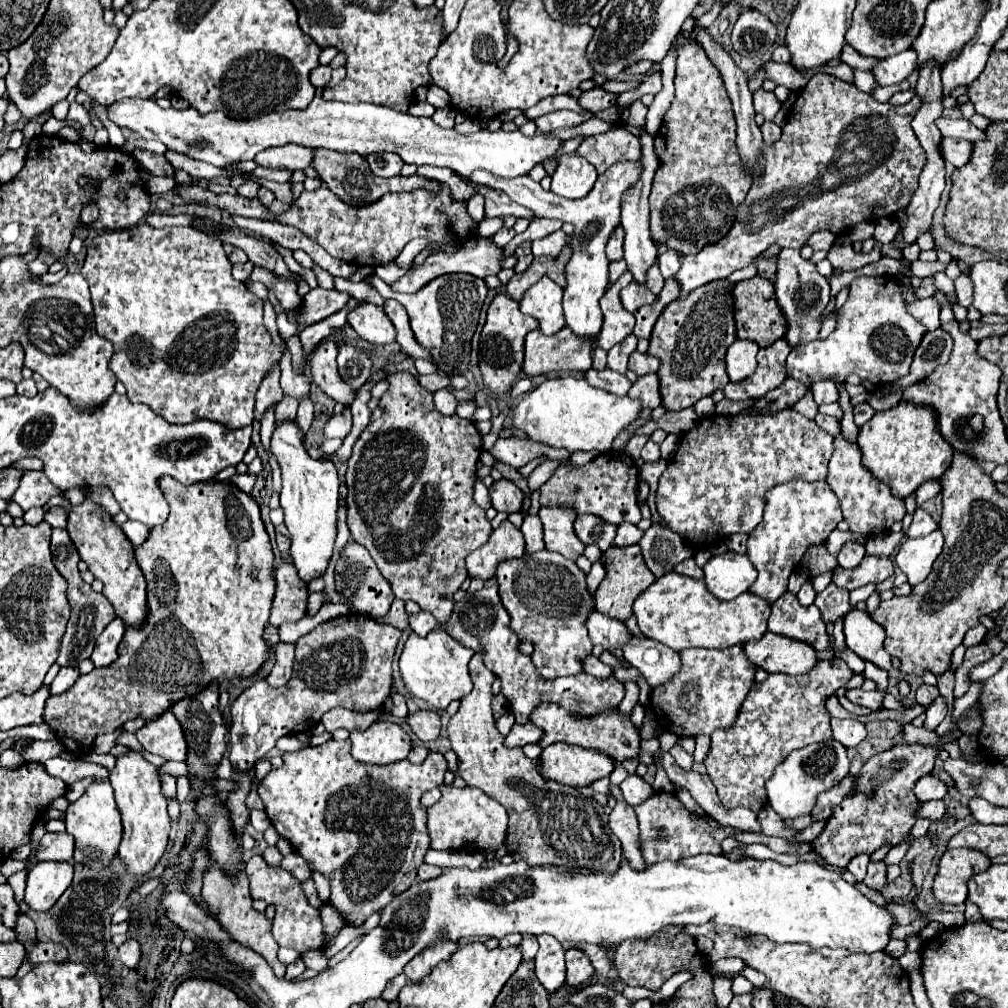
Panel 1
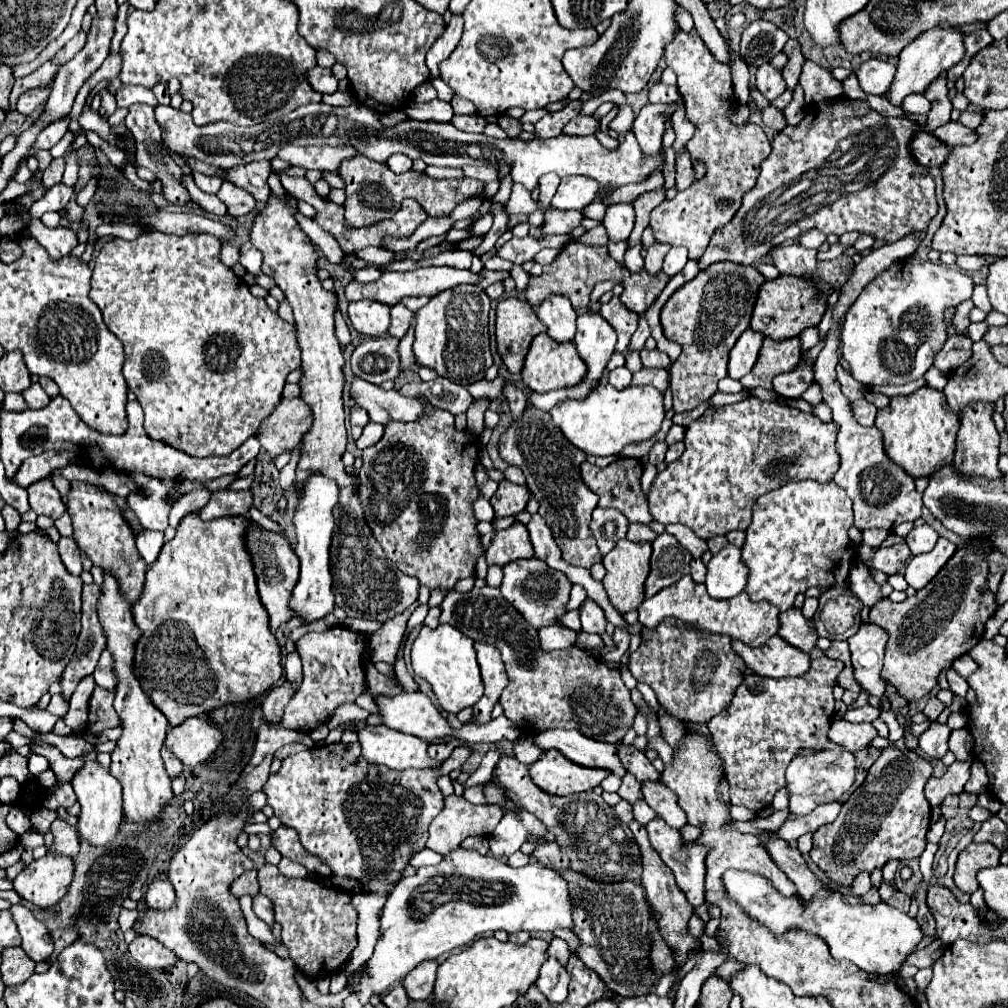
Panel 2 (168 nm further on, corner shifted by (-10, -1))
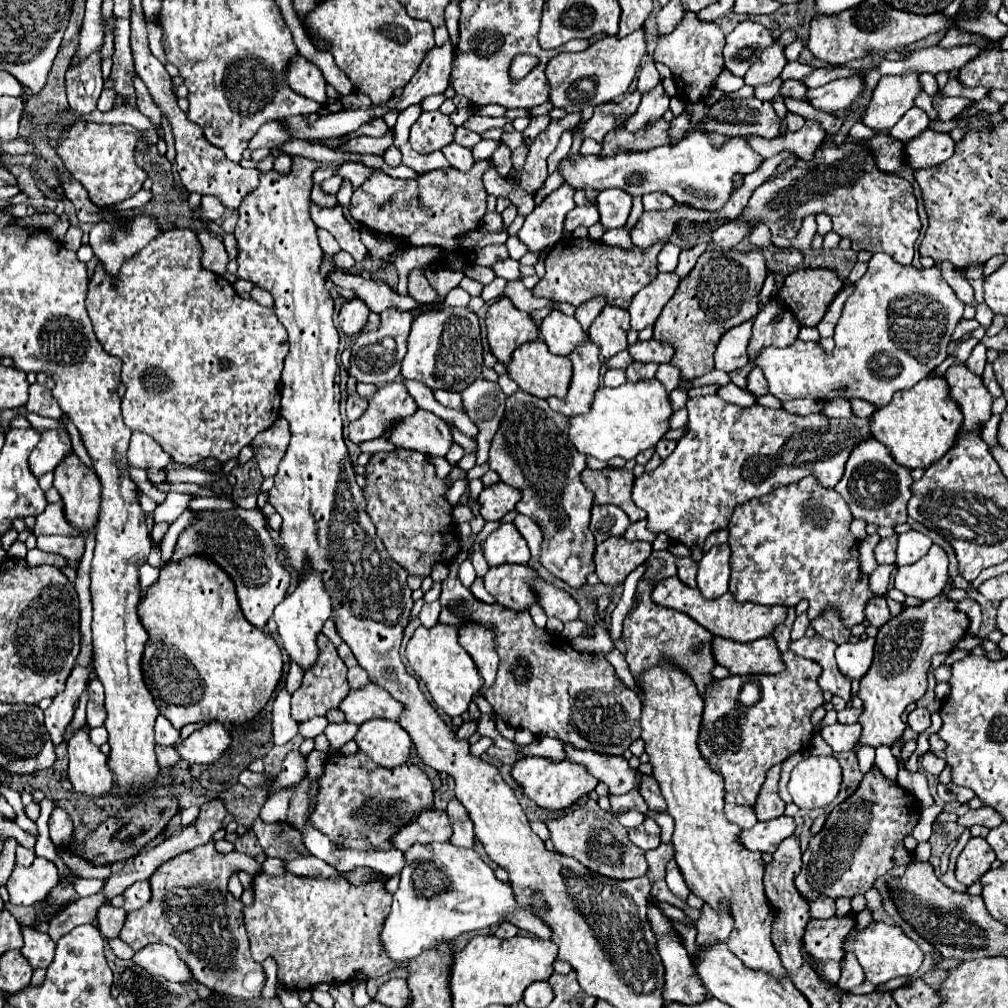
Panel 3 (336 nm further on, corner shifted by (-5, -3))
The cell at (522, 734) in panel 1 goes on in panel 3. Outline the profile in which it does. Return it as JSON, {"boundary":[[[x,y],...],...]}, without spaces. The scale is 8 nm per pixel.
{"boundary":[[[566,745],[566,753],[568,761],[584,765],[598,781],[604,781],[610,787],[610,795],[624,795],[630,789],[638,789],[638,783],[642,783],[638,771],[630,769],[624,757],[580,751],[570,745]]]}

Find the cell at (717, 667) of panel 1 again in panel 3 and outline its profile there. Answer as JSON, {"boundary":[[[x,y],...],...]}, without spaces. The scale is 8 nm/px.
{"boundary":[[[640,579],[636,585],[636,607],[628,613],[624,619],[624,631],[622,631],[622,641],[626,643],[626,661],[630,665],[630,671],[634,677],[638,677],[642,671],[648,667],[660,663],[660,659],[682,667],[698,685],[698,691],[704,693],[706,685],[712,681],[712,667],[714,657],[712,657],[712,639],[714,635],[702,629],[696,621],[686,617],[686,613],[678,613],[674,609],[666,609],[660,605],[654,605],[650,599],[654,585],[648,583],[646,579]]]}

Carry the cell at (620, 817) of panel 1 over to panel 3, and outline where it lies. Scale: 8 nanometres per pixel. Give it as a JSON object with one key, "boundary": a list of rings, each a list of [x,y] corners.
{"boundary":[[[648,905],[648,919],[650,919],[650,925],[658,937],[658,951],[660,951],[660,957],[662,957],[662,963],[666,967],[666,985],[664,985],[664,999],[668,1003],[682,1003],[682,1005],[696,1005],[696,1003],[702,1003],[706,1001],[708,993],[706,993],[706,987],[702,985],[700,977],[694,973],[694,967],[692,967],[692,961],[686,953],[686,949],[682,947],[682,943],[678,941],[676,933],[672,931],[672,925],[668,921],[668,917],[664,917],[664,913],[654,907],[654,905]]]}

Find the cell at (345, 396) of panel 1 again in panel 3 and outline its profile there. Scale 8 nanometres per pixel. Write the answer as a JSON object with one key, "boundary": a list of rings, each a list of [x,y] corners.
{"boundary":[[[418,409],[412,417],[394,425],[390,441],[396,447],[420,451],[428,457],[446,457],[452,445],[452,431],[434,413]]]}

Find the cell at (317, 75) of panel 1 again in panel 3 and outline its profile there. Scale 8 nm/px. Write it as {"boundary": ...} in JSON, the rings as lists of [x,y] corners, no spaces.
{"boundary":[[[302,55],[294,57],[294,61],[290,61],[288,65],[288,87],[292,91],[296,91],[298,95],[302,97],[308,97],[312,101],[318,101],[318,103],[326,103],[328,97],[326,97],[326,81],[324,81],[324,75],[322,71],[310,63],[308,59],[304,59]]]}

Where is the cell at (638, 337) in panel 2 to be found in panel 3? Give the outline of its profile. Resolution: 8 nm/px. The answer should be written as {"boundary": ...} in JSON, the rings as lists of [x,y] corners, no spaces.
{"boundary":[[[674,271],[658,273],[658,277],[650,285],[646,285],[646,289],[634,295],[634,301],[628,307],[634,331],[644,329],[648,323],[654,323],[658,319],[662,307],[674,295],[678,283],[680,283],[680,277]]]}

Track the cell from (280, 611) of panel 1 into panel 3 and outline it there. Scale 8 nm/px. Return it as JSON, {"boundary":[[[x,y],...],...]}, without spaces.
{"boundary":[[[236,507],[236,509],[226,509],[226,511],[198,511],[196,521],[192,521],[180,533],[180,537],[176,541],[176,547],[174,547],[172,561],[176,563],[176,561],[180,561],[184,557],[190,557],[190,555],[202,555],[202,557],[218,563],[218,567],[224,569],[228,573],[228,577],[232,577],[240,609],[242,609],[244,617],[252,625],[256,625],[258,629],[266,627],[266,621],[272,617],[274,607],[286,597],[286,589],[290,585],[290,573],[282,565],[282,561],[278,557],[278,551],[276,551],[276,545],[274,545],[270,533],[268,533],[266,519],[258,509],[246,511],[246,509]]]}

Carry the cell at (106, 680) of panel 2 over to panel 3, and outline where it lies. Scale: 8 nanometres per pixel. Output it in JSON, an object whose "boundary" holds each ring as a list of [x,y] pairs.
{"boundary":[[[98,679],[90,683],[90,699],[88,699],[88,725],[100,727],[106,721],[106,709],[104,709],[104,689]]]}

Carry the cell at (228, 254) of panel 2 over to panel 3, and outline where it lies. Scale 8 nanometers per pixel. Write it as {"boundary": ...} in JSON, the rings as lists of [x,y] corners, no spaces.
{"boundary":[[[200,231],[198,243],[202,245],[202,259],[200,259],[202,267],[216,273],[216,275],[224,275],[226,263],[228,263],[228,253],[224,249],[222,239],[208,233],[208,231]]]}

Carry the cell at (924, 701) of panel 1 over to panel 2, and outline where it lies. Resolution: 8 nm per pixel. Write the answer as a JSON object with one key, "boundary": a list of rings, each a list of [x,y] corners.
{"boundary":[[[931,697],[931,699],[929,699],[929,703],[925,705],[923,713],[927,715],[927,719],[931,719],[931,721],[933,721],[933,719],[937,719],[937,717],[941,715],[941,711],[943,711],[943,709],[945,709],[945,705],[943,705],[937,697]]]}

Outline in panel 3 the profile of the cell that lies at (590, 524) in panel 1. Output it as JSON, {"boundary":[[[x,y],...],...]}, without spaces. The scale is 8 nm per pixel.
{"boundary":[[[594,505],[592,507],[592,523],[590,523],[590,531],[596,537],[596,543],[606,541],[608,537],[620,537],[624,535],[624,531],[628,529],[630,519],[628,515],[614,507],[614,505]]]}

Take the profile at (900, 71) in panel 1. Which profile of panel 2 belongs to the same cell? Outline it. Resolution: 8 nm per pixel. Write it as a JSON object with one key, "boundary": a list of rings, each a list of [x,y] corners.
{"boundary":[[[869,59],[859,67],[857,79],[859,79],[859,85],[865,89],[865,93],[883,95],[887,87],[891,87],[891,79],[895,79],[895,63]]]}

